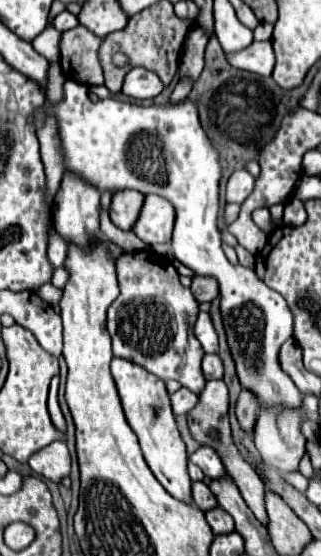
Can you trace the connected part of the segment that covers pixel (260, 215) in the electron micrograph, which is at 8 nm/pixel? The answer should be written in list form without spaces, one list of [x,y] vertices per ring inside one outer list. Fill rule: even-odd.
[[[259,208],[259,210],[255,210],[252,214],[252,218],[259,228],[267,230],[267,234],[271,232],[271,214],[269,214],[267,208]]]

